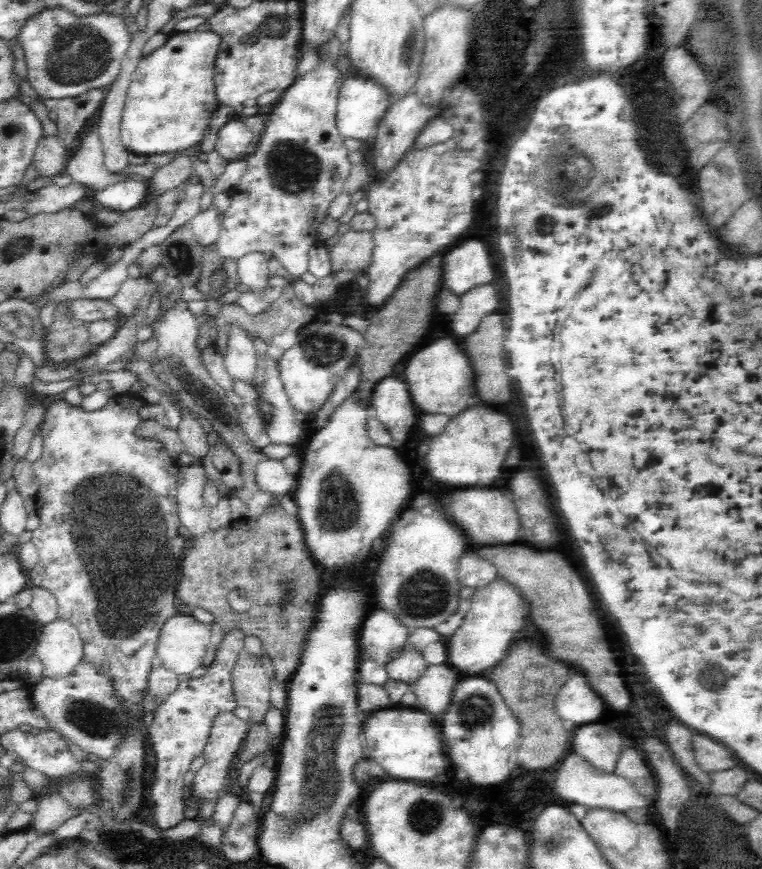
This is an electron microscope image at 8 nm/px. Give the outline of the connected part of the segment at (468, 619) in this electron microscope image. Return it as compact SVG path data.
M497 577L490 584L476 588L462 624L448 640L448 662L464 674L482 674L490 666L496 666L508 654L516 632L522 630L528 606L509 582Z

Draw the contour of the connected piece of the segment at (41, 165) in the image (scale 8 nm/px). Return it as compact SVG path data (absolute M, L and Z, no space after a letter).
M46 135L36 147L33 162L40 178L54 180L62 174L70 158L71 154L68 154L58 137Z

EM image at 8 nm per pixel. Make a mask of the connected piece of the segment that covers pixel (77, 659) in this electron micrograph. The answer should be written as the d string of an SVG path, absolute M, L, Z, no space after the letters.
M60 618L43 625L35 654L43 665L43 678L68 677L83 662L84 643L75 626Z

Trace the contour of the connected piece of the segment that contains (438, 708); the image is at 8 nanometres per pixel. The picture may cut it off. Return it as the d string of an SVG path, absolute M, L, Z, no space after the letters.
M427 664L424 674L412 686L422 712L440 714L450 706L454 687L457 685L456 672L442 664Z

